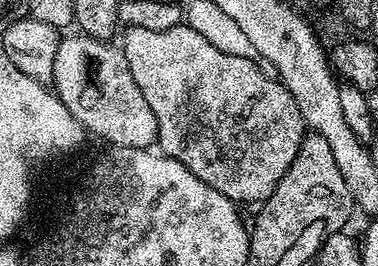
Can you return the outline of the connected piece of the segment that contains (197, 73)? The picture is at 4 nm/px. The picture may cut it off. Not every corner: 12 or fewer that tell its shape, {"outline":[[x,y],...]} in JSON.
{"outline":[[187,22],[125,27],[156,144],[256,206],[306,135],[290,90]]}

